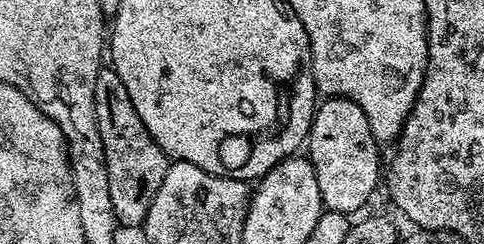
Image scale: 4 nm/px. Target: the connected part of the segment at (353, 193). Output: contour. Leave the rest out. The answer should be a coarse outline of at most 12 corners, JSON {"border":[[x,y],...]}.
{"border":[[350,99],[316,104],[307,140],[324,210],[356,216],[383,179]]}

